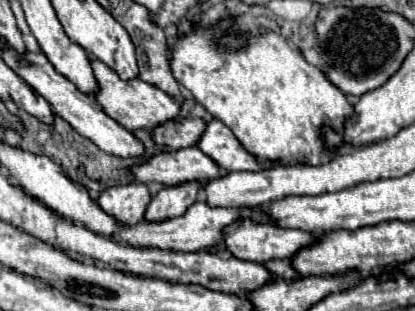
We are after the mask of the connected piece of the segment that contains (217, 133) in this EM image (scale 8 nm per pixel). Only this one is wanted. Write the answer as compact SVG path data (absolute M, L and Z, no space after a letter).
M210 119L198 147L226 171L262 171L274 167L272 161L258 161L250 155L236 135L218 119Z

